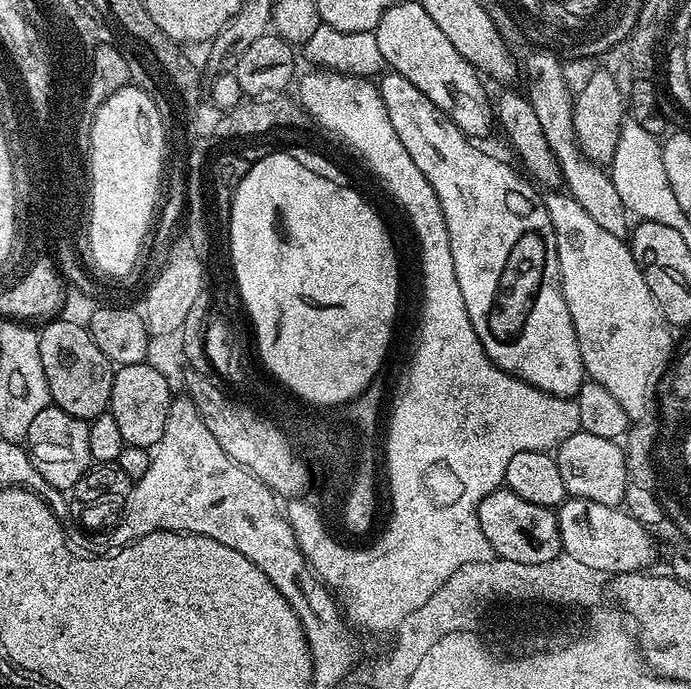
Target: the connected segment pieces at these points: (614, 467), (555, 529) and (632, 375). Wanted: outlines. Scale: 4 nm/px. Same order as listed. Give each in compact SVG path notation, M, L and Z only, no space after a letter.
M581 430L570 434L570 438L555 449L554 455L569 497L598 502L611 508L623 505L624 495L630 492L630 483L625 449L617 441L598 438L598 434Z
M501 486L478 506L478 522L486 542L503 559L518 563L549 562L562 551L560 521L557 513L546 506L534 506L518 498L507 486Z
M548 190L543 193L543 197L555 234L563 296L570 310L585 373L595 383L606 386L614 398L618 398L618 406L626 410L629 421L647 420L657 407L656 387L674 356L672 334L666 324L665 313L657 303L647 277L636 264L631 247L621 237L601 228L573 195L560 190Z

